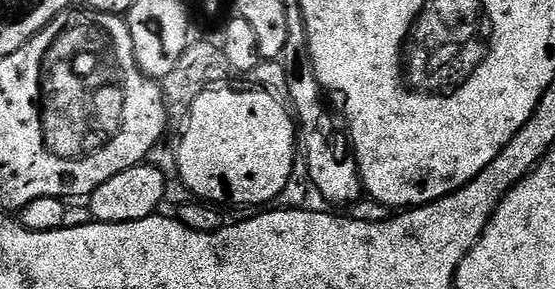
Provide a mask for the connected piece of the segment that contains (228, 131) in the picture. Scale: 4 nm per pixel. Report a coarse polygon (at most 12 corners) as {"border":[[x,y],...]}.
{"border":[[204,91],[177,171],[206,204],[272,204],[299,153],[284,102]]}

